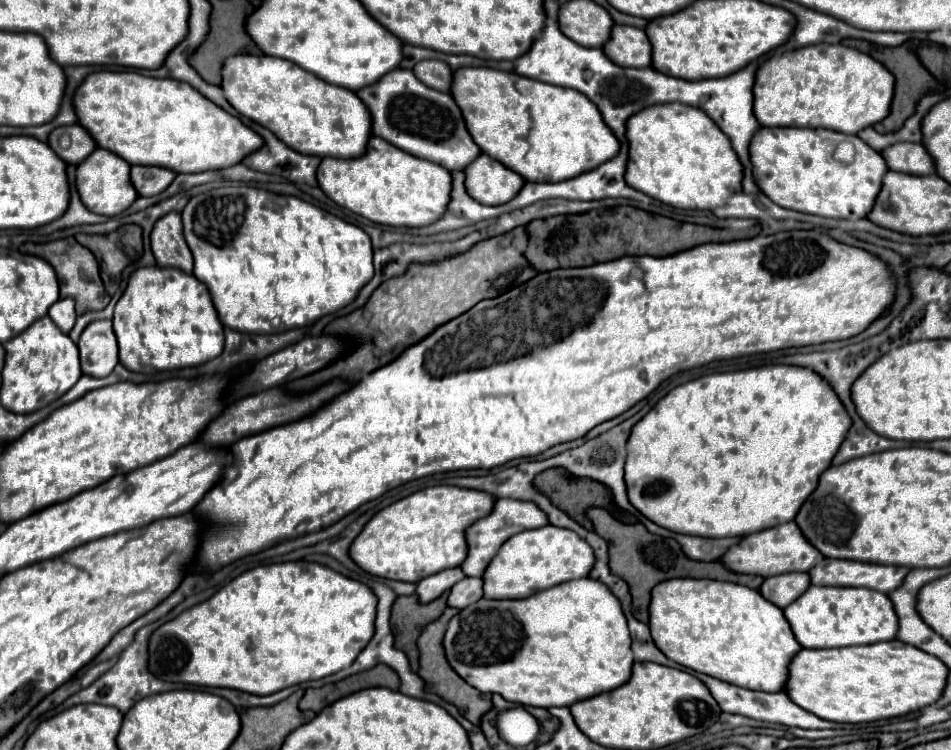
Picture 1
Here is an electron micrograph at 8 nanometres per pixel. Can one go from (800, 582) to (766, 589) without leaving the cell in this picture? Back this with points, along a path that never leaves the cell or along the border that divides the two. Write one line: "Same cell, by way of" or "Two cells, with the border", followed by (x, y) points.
Same cell, by way of (770, 583)

